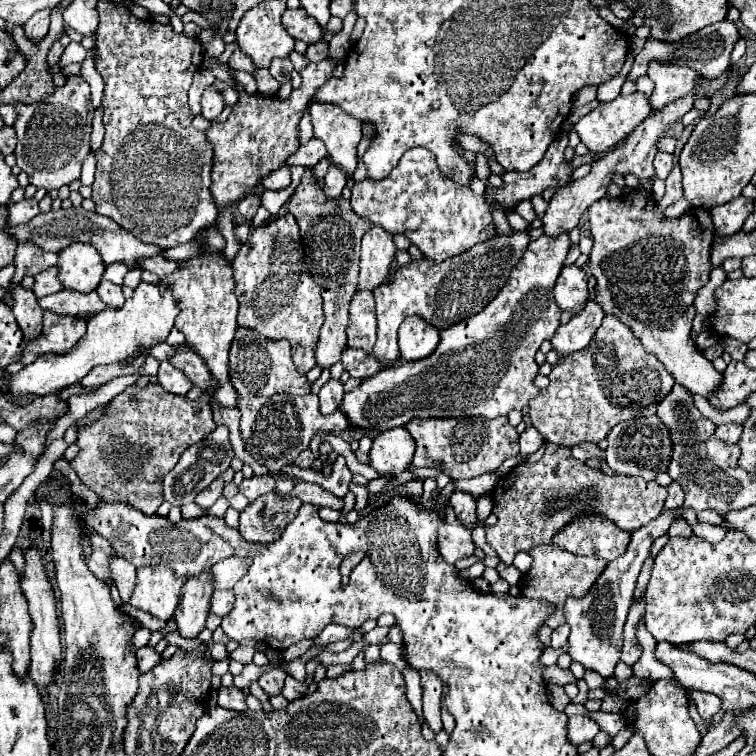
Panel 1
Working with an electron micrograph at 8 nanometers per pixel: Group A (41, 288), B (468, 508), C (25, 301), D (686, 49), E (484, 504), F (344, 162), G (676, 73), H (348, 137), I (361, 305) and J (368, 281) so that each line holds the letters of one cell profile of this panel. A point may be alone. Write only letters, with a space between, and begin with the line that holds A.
A
B
C
D
E
F H
G
I
J

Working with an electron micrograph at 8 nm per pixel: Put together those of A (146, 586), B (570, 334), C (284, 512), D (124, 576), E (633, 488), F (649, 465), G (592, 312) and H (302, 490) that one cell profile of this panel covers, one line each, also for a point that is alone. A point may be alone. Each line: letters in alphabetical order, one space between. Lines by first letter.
A
B G
C
D
E
F
H

